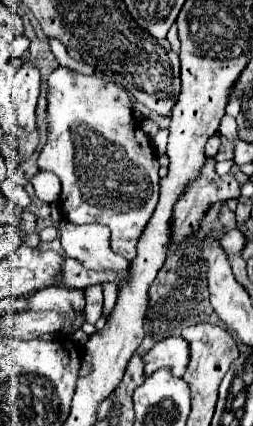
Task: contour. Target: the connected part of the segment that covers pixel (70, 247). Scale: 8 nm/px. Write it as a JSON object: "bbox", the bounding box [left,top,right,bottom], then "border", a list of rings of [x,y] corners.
{"bbox":[58,219,128,281],"border":[[[62,219],[60,225],[58,225],[58,231],[60,231],[60,241],[62,241],[62,249],[70,255],[66,257],[74,257],[78,261],[82,261],[88,269],[116,269],[120,273],[120,281],[126,279],[126,267],[128,267],[128,261],[118,257],[112,249],[110,249],[110,231],[108,227],[102,227],[102,225],[76,225],[76,223],[70,223],[68,219]]]}

